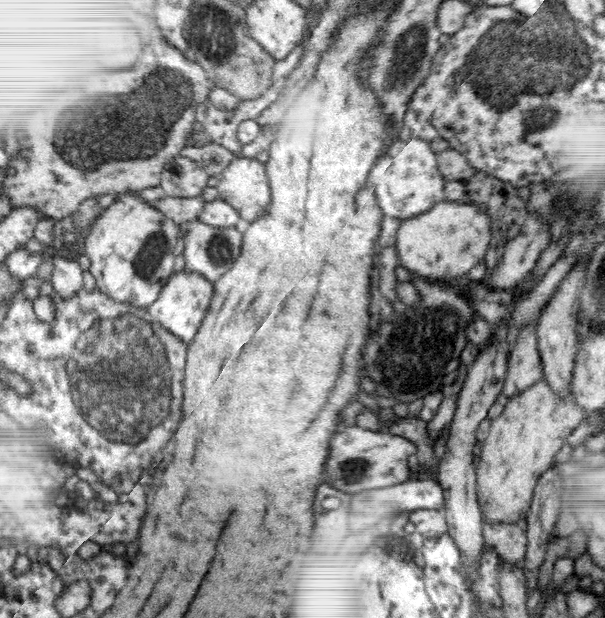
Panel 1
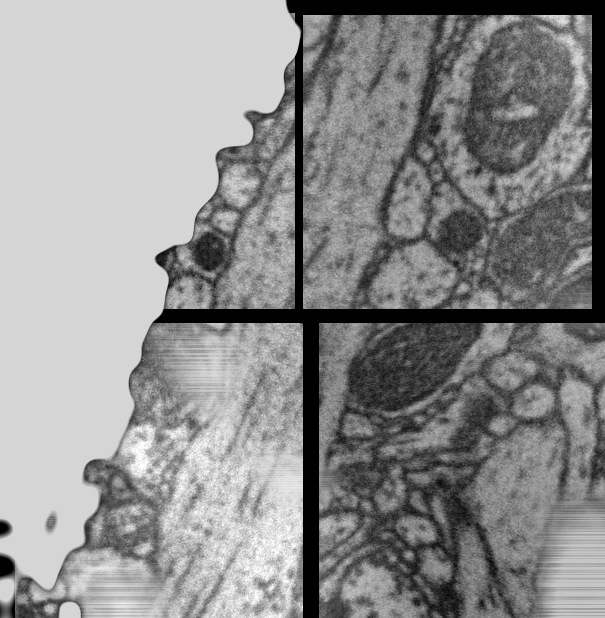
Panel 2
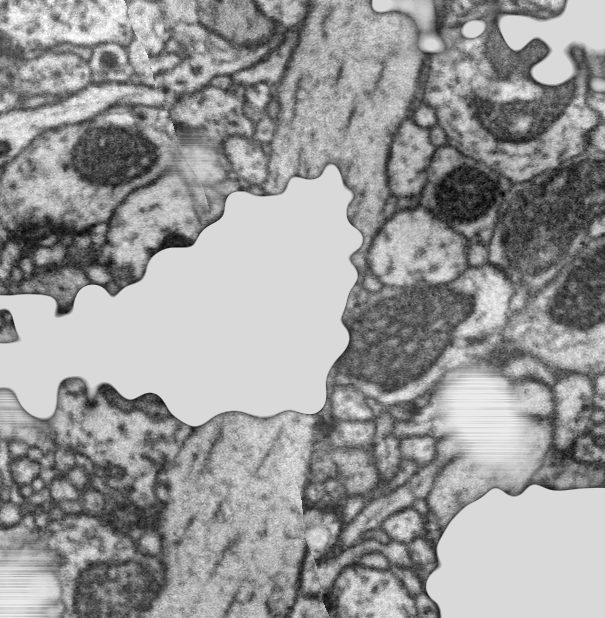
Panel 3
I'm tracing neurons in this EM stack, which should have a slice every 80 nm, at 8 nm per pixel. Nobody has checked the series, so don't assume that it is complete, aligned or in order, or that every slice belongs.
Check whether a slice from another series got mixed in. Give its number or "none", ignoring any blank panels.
none

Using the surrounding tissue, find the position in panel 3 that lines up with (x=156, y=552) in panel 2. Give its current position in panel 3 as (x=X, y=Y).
(x=149, y=555)

